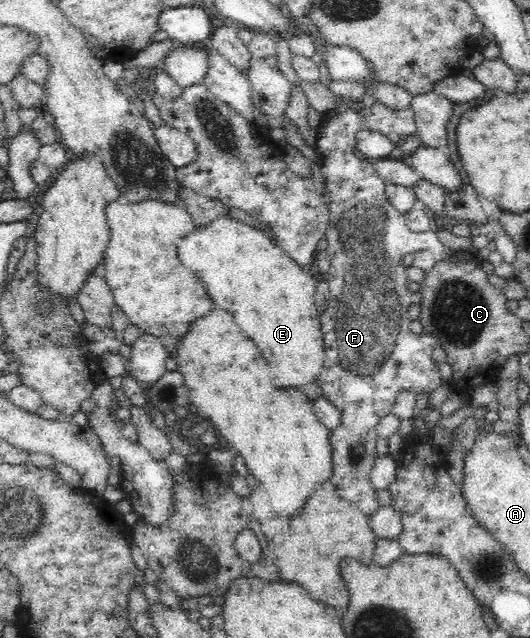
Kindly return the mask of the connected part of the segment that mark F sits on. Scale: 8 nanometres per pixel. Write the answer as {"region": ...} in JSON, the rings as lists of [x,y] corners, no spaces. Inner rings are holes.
{"region":[[[341,97],[341,99],[345,101],[342,108],[322,113],[320,125],[317,127],[318,139],[314,148],[318,169],[327,180],[328,195],[331,196],[331,202],[328,203],[331,218],[325,234],[327,257],[331,260],[331,266],[326,274],[330,296],[325,308],[319,314],[327,358],[315,382],[322,387],[323,397],[340,410],[340,423],[331,435],[334,470],[331,479],[324,483],[324,489],[332,491],[332,494],[348,504],[353,504],[364,516],[371,517],[380,510],[380,501],[376,499],[377,489],[372,486],[369,477],[378,459],[376,441],[379,436],[376,425],[385,415],[392,414],[396,396],[402,390],[412,390],[416,395],[430,393],[443,382],[438,370],[439,365],[432,360],[431,354],[432,350],[439,345],[437,338],[424,333],[416,335],[410,329],[408,307],[412,305],[412,299],[406,285],[408,281],[402,257],[406,253],[413,254],[416,251],[429,250],[439,262],[448,259],[453,251],[440,243],[436,231],[432,228],[425,233],[412,231],[405,222],[403,214],[398,213],[389,202],[385,194],[387,183],[373,168],[372,160],[360,159],[354,154],[354,148],[357,148],[358,142],[356,134],[361,128],[379,131],[389,137],[395,145],[410,135],[416,135],[418,128],[415,124],[415,112],[411,107],[397,111],[395,108],[388,108],[376,102],[368,108],[363,101],[354,103],[348,98]],[[357,444],[364,446],[362,458],[355,457],[353,454]]]}

